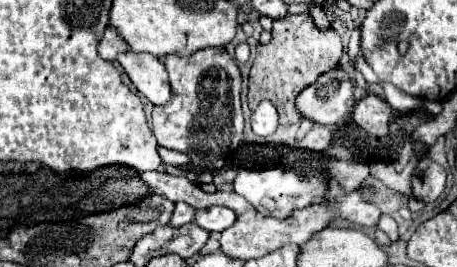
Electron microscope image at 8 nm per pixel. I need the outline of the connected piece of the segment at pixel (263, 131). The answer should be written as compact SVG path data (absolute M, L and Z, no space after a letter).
M262 101L258 105L258 109L252 111L250 123L252 123L252 131L256 135L262 135L262 137L272 135L278 127L278 113L274 111L274 105L270 101Z

